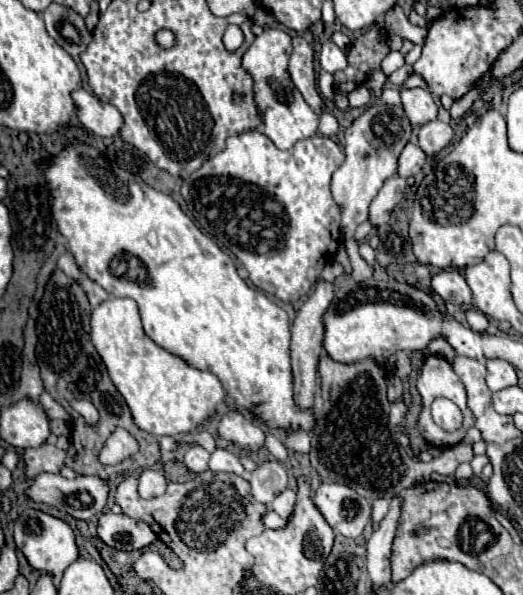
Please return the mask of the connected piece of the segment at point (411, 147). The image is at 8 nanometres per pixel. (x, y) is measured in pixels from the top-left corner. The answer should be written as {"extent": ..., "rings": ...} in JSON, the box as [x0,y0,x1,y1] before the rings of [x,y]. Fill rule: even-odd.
{"extent":[399,142,425,178],"rings":[[[409,142],[409,144],[403,148],[401,156],[399,156],[399,174],[401,174],[403,178],[415,176],[415,174],[423,168],[423,164],[425,164],[425,154],[423,154],[423,150],[421,150],[417,144]]]}

